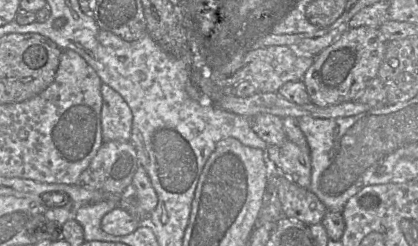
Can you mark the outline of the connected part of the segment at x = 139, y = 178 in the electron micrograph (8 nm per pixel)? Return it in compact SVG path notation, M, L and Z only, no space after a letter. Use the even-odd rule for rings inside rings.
M138 164L130 185L119 195L118 207L134 218L150 215L156 208L158 197L143 166Z

